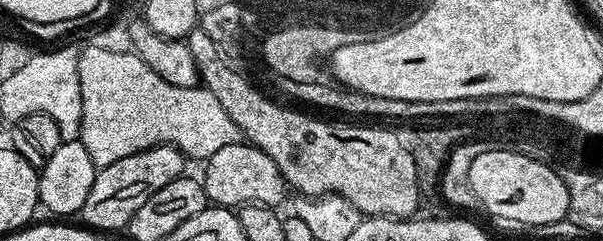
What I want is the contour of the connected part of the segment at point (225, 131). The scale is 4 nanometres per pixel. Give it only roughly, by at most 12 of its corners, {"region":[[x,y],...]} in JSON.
{"region":[[86,45],[79,139],[98,168],[162,144],[242,141],[200,85]]}

